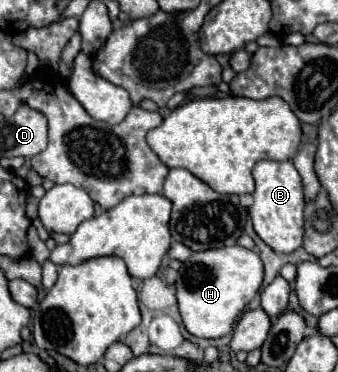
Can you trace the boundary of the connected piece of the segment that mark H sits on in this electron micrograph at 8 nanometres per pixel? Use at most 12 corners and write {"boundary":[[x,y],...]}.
{"boundary":[[238,244],[178,270],[186,330],[222,338],[258,294],[264,264]]}

